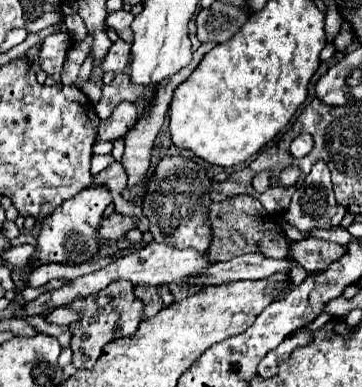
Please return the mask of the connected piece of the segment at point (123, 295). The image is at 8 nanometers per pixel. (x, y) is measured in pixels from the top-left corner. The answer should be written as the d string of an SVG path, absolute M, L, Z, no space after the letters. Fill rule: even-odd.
M116 281L116 285L108 285L108 289L102 289L92 297L84 297L84 301L74 301L68 305L68 309L80 315L78 321L68 325L68 331L72 335L70 349L74 353L72 365L76 369L92 369L106 343L118 337L130 337L144 317L142 305L144 303L134 295L134 285L128 285L128 281Z

